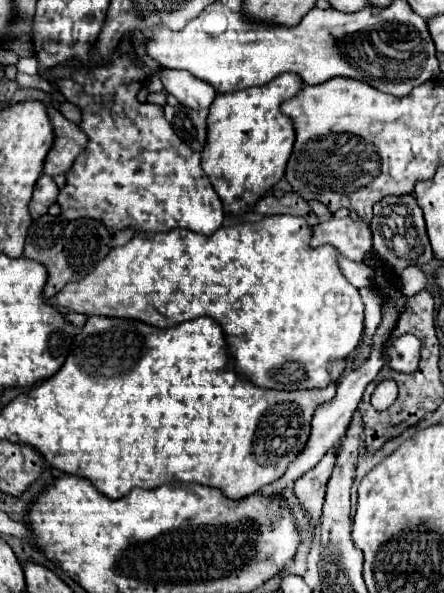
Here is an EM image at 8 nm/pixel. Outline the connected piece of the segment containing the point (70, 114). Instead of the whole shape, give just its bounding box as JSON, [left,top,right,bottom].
[59,102,81,124]

